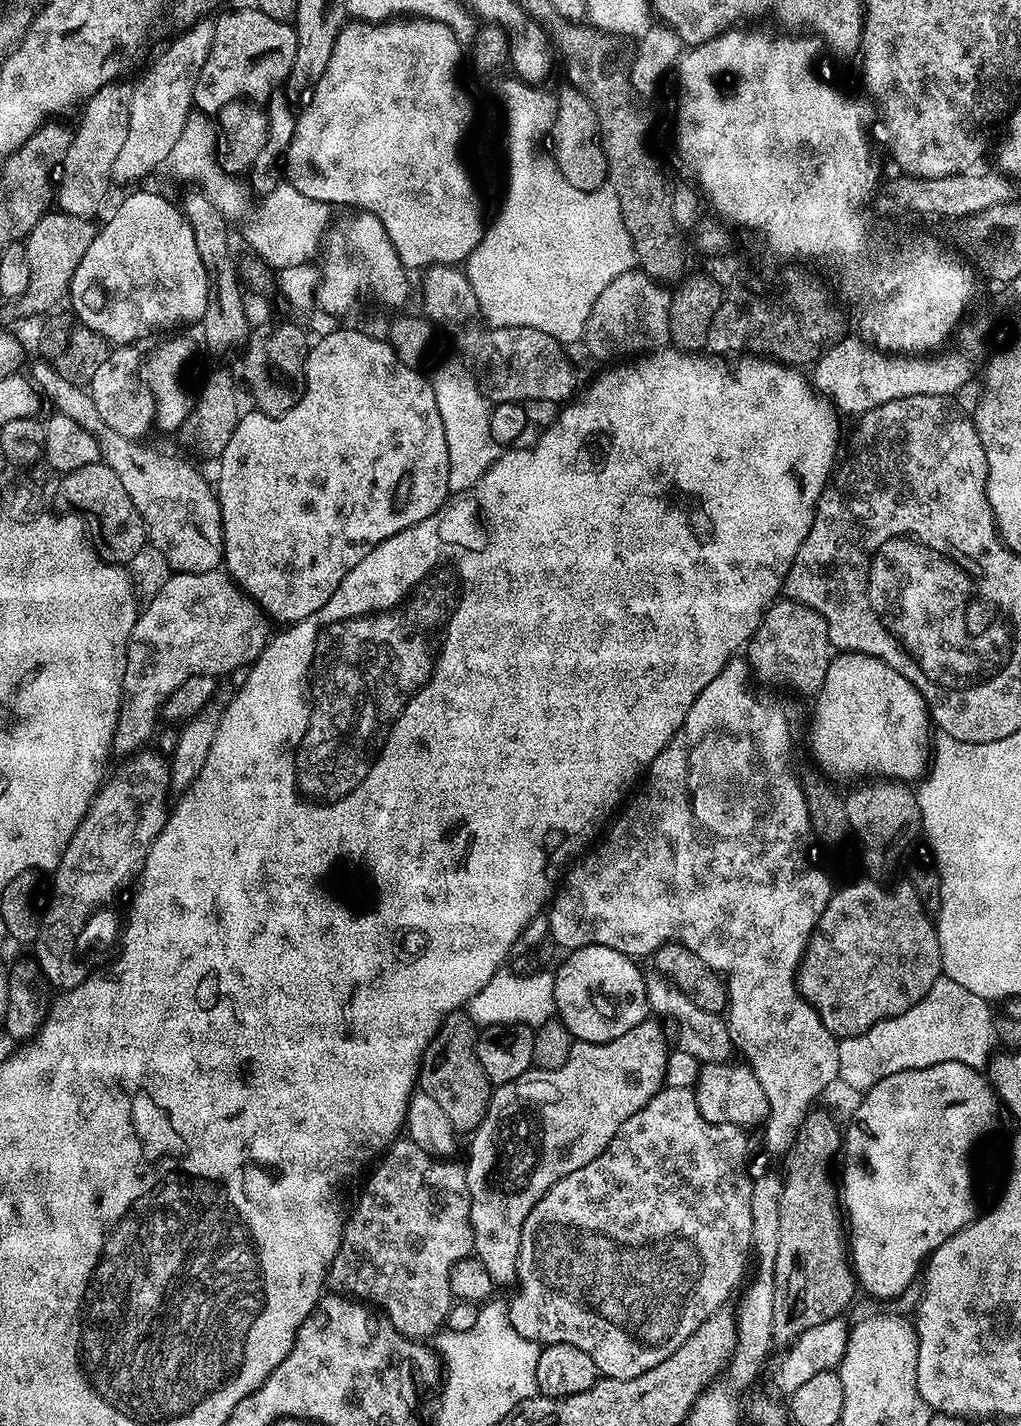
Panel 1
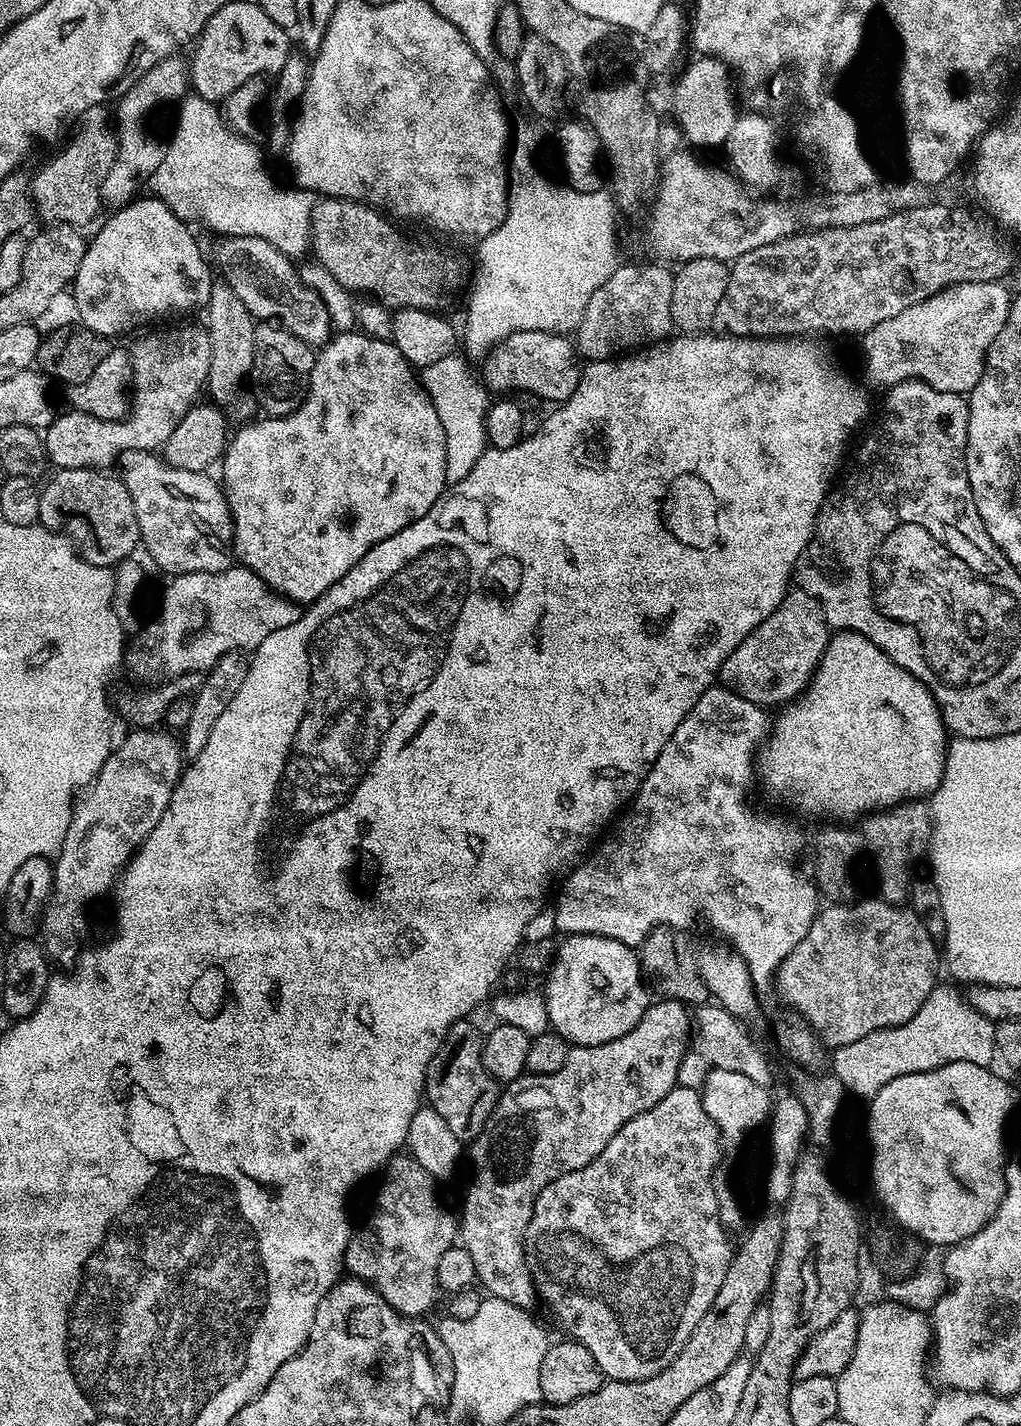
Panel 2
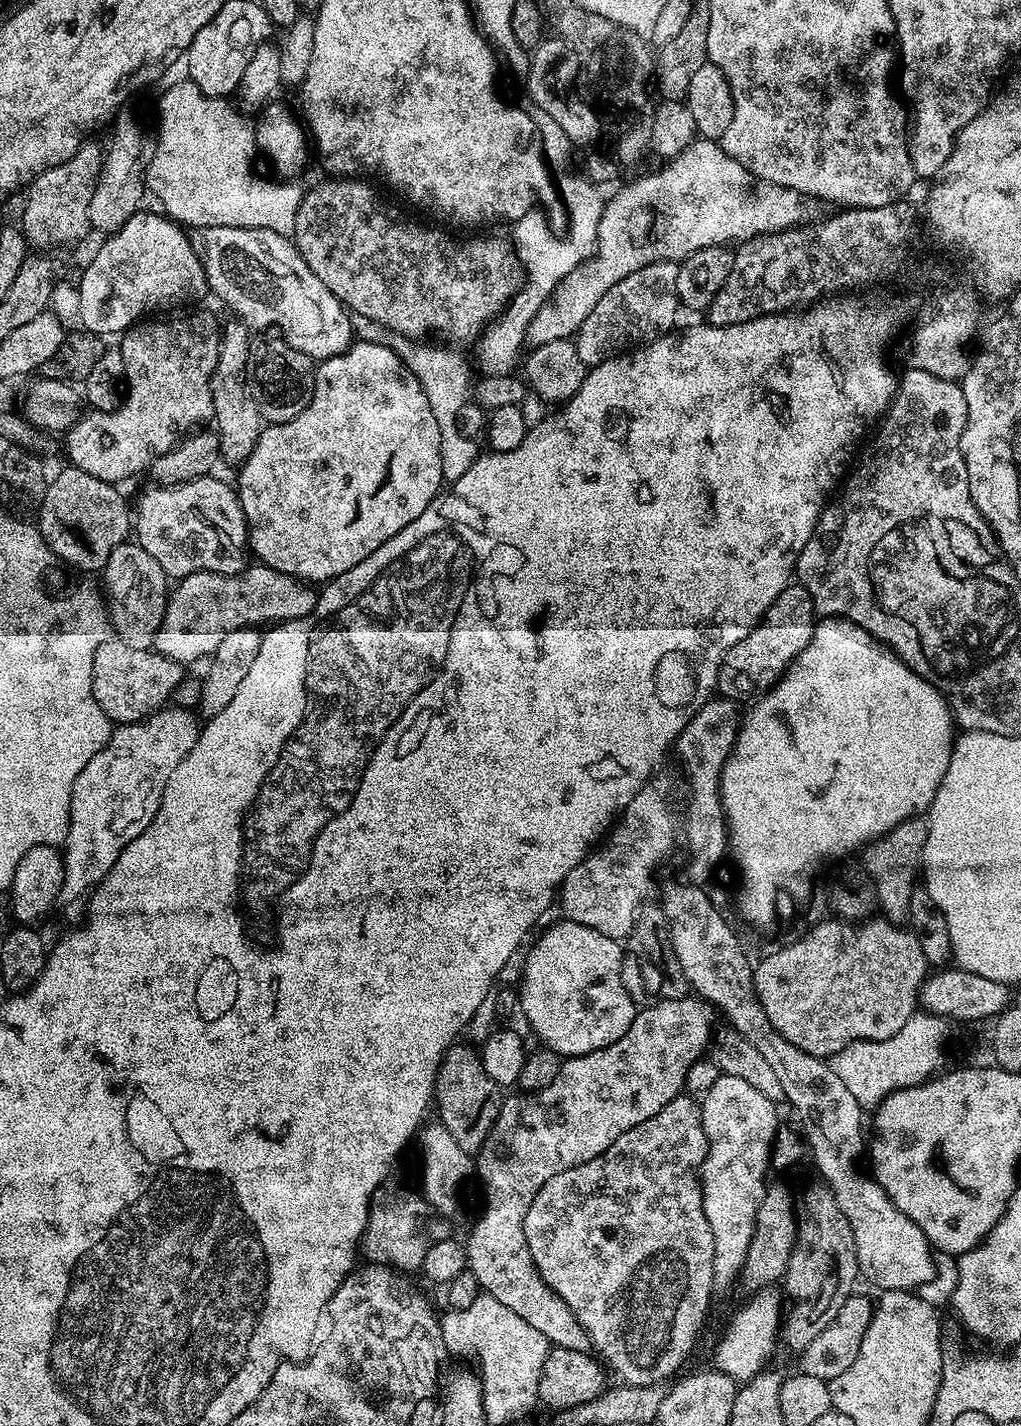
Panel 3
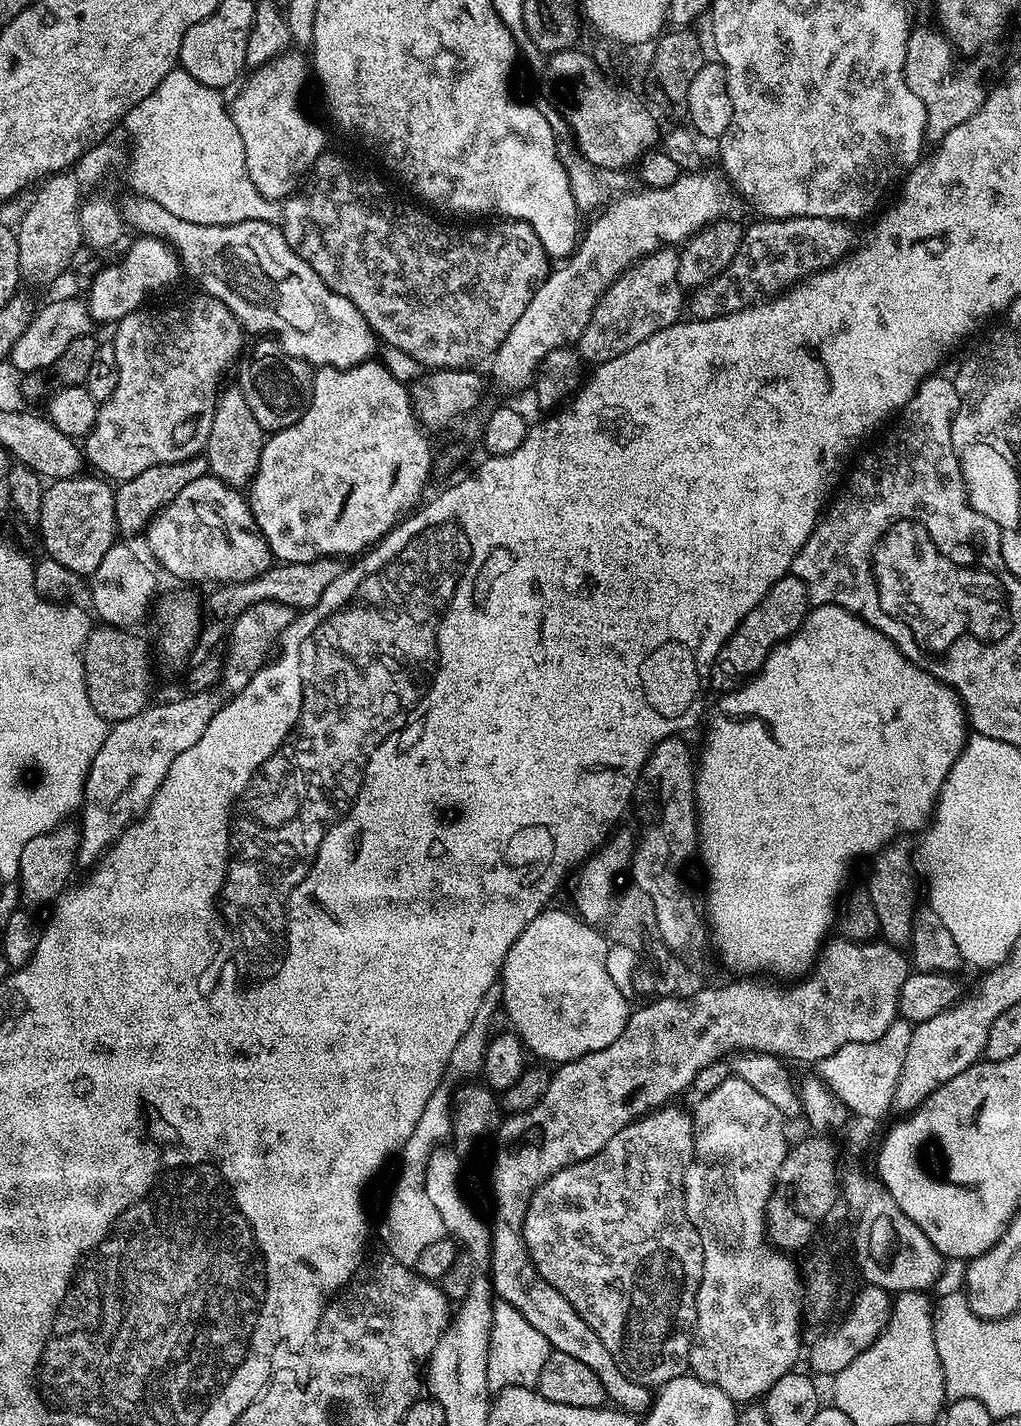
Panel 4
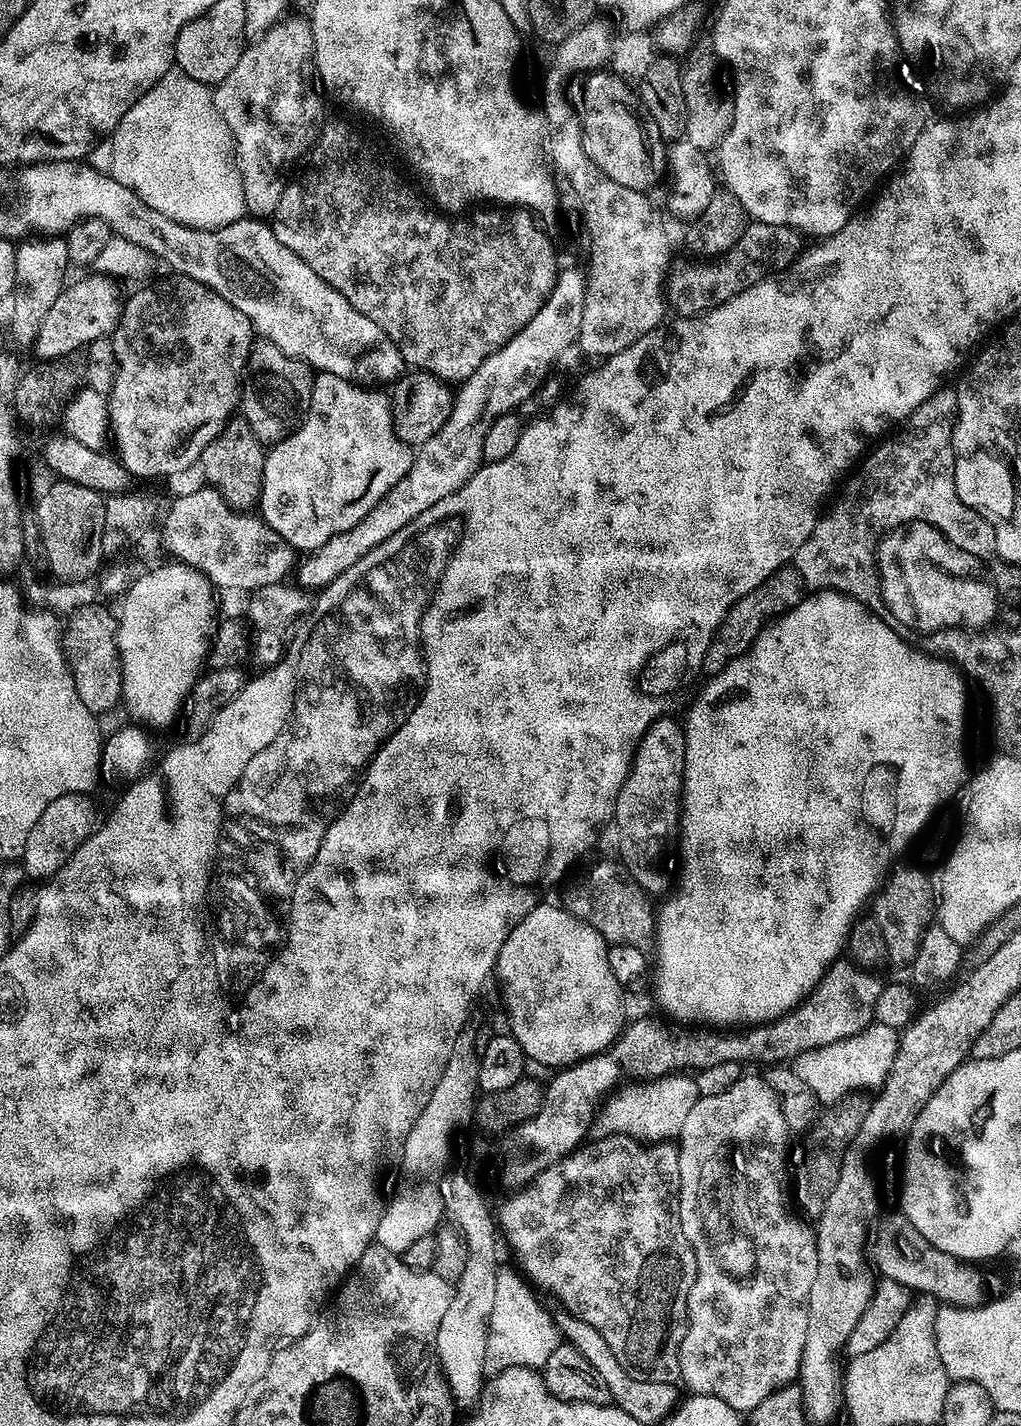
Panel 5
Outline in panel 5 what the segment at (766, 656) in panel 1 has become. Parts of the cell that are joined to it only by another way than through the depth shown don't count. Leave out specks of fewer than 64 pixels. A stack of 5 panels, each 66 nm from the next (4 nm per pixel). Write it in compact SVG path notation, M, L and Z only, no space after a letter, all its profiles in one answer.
M794 566L782 567L770 578L766 578L766 582L758 586L758 590L742 598L728 612L722 626L716 631L716 637L712 640L706 658L702 661L703 671L708 674L722 672L732 660L748 655L755 641L759 639L760 633L785 612L789 612L804 601L805 595L805 582Z

